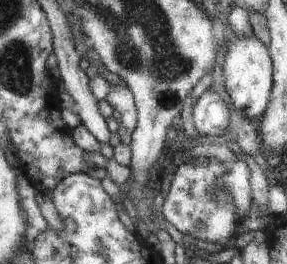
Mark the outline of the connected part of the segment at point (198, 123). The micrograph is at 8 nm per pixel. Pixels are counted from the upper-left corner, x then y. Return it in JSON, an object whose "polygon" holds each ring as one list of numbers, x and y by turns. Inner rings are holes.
{"polygon":[[206,89,197,97,192,106,192,124,197,133,222,135,230,122,229,105,213,90]]}

